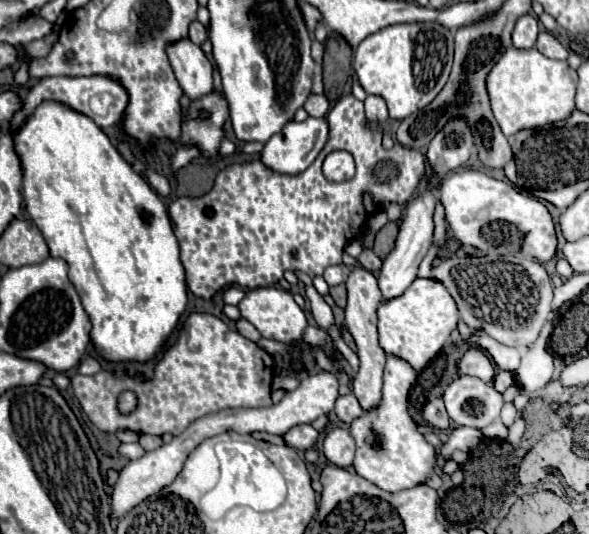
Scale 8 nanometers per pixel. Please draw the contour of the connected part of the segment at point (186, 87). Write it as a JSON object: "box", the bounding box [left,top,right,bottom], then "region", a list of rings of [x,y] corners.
{"box":[167,38,213,100],"region":[[[189,38],[167,48],[173,72],[189,100],[199,100],[213,92],[213,66],[203,50]]]}

